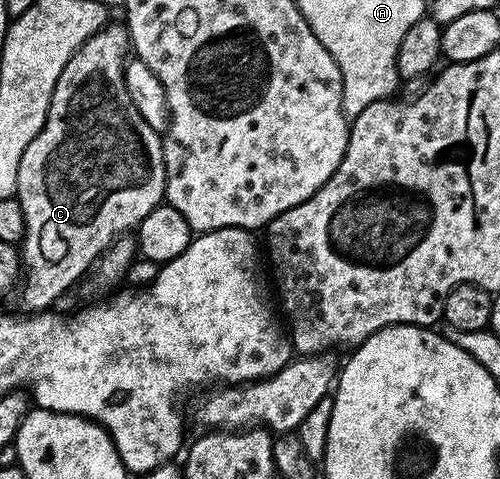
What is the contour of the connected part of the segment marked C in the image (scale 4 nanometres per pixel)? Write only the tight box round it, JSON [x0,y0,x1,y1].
[16,21,165,313]

